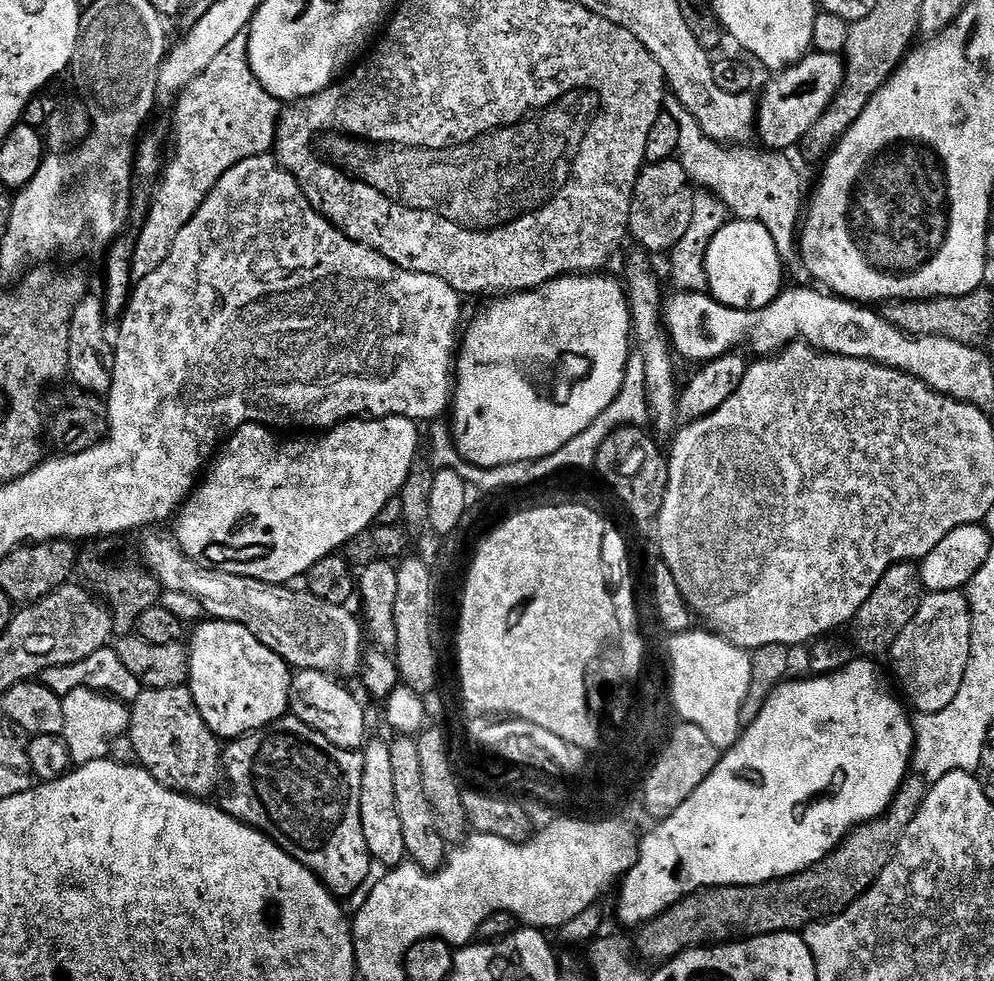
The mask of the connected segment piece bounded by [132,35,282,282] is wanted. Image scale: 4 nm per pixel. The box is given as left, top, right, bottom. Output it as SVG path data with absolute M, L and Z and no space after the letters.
M247 35L233 38L230 44L206 66L206 70L185 92L180 93L175 101L176 108L176 153L167 161L166 167L151 196L151 203L146 208L148 217L144 220L144 225L140 228L140 237L135 237L135 252L132 258L132 278L133 281L140 281L147 278L149 274L154 274L162 262L170 254L174 246L174 238L194 218L194 214L206 202L210 190L238 162L242 162L251 156L263 156L273 151L276 142L276 127L280 124L280 114L282 111L281 101L275 100L269 92L264 89L262 82L254 74L254 70L248 61L248 38Z

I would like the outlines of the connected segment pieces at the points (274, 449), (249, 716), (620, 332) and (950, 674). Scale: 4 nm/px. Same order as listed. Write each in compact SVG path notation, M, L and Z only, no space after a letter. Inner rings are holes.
M382 416L379 418L357 418L346 420L335 428L329 428L323 434L316 434L313 440L279 440L277 433L271 427L262 424L244 424L227 437L218 459L207 469L202 483L184 501L175 517L174 535L180 548L191 560L213 568L221 568L223 572L238 574L246 578L261 580L267 584L279 584L293 577L308 573L320 559L339 553L358 534L362 534L376 523L379 511L387 504L388 499L399 497L400 488L410 474L416 456L416 443L421 443L422 432L418 429L417 421L408 420L404 416Z
M208 618L197 623L191 632L192 644L190 643L188 653L190 674L186 687L192 691L192 697L198 706L198 714L202 714L206 726L210 726L210 730L217 738L224 742L238 740L289 715L288 699L293 673L290 671L290 665L278 654L274 654L270 646L258 642L258 638L254 638L254 634L246 630L246 626L229 620Z
M577 274L575 276L559 276L556 280L546 282L540 288L532 288L529 292L513 292L511 294L501 295L493 304L488 304L476 317L467 325L466 331L463 333L462 339L458 345L458 355L456 356L455 376L454 376L454 395L450 405L450 427L452 430L452 438L456 442L456 449L470 461L483 468L493 468L494 466L502 466L503 464L513 464L514 462L522 462L523 460L541 460L550 454L554 454L558 450L562 450L562 446L566 446L566 442L570 442L570 438L574 438L578 434L582 434L582 430L586 430L586 426L590 426L590 422L594 422L594 418L598 418L598 414L602 414L602 410L606 410L606 406L610 406L610 402L614 402L614 398L618 398L618 390L622 390L624 385L624 376L630 371L628 364L628 344L630 348L630 333L632 331L632 312L628 308L628 297L626 288L619 279L611 280L608 276L600 276L604 274Z
M963 591L928 592L921 599L914 618L898 634L890 653L892 668L908 695L907 703L916 707L917 713L946 710L954 702L970 662L971 633L972 611Z

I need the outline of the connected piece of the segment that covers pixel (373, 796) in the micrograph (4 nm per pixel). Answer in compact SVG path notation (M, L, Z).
M369 739L365 743L364 769L362 770L362 834L366 834L366 846L377 865L385 864L391 870L408 860L406 837L402 834L402 818L398 816L398 798L394 798L394 769L390 763L390 743Z

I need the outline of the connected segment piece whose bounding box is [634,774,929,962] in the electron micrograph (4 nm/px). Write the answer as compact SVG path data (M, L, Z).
M909 775L883 816L855 828L835 852L805 872L765 884L705 888L692 896L683 896L677 904L639 929L640 937L636 936L634 940L639 955L660 960L656 962L667 962L690 948L753 940L755 936L775 932L794 932L807 928L813 922L839 916L867 892L882 870L886 870L902 834L906 834L910 822L914 822L928 789L929 785L919 776Z

